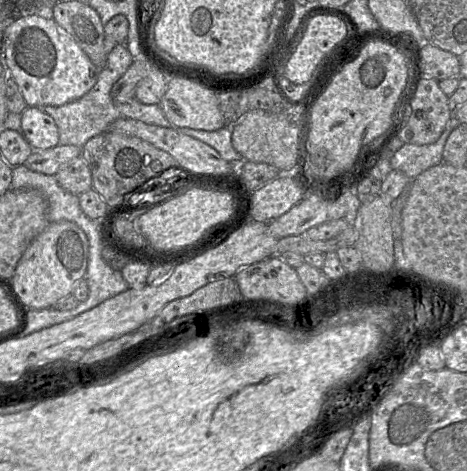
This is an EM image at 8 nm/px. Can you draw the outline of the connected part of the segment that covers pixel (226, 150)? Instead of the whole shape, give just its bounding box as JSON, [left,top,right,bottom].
[176,125,246,165]

